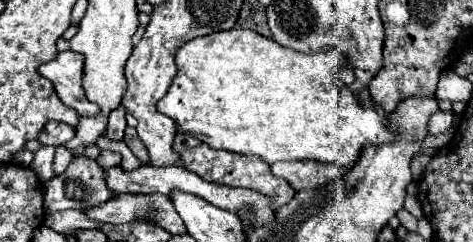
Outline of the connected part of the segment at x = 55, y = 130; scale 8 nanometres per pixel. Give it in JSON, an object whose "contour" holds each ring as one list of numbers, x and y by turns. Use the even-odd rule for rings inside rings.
{"contour":[[49,121,45,127,43,127,43,131,41,131,41,135,39,135,39,143,41,145,63,145,63,143,67,143,71,137,75,135,75,129,71,127,71,125,67,125,67,123,59,123,59,121]]}

